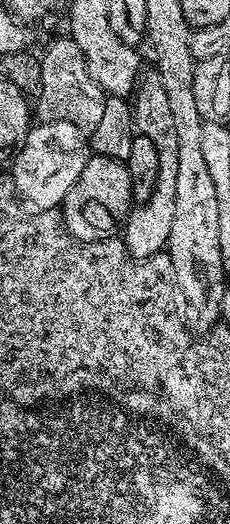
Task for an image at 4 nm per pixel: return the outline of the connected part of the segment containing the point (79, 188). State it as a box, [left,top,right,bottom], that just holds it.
[60,154,133,242]

